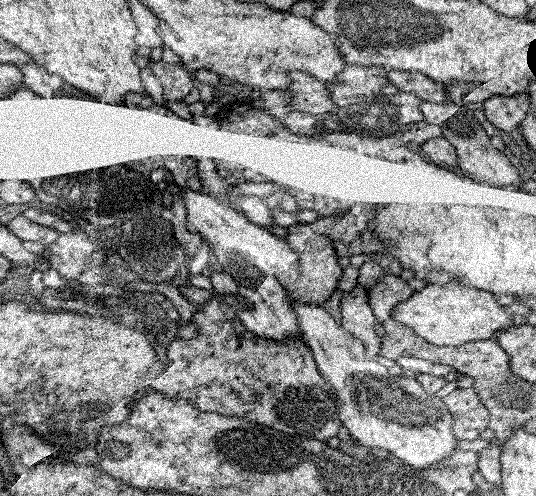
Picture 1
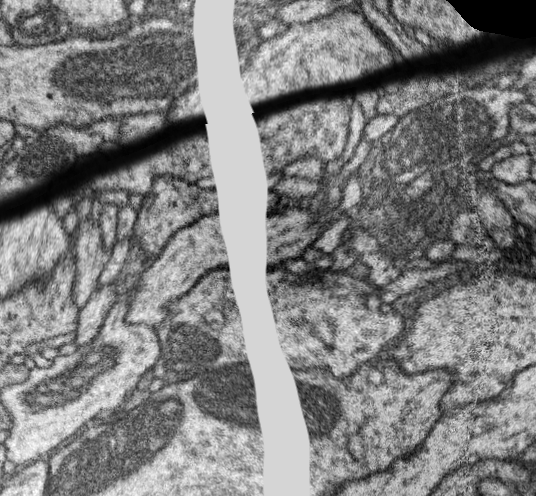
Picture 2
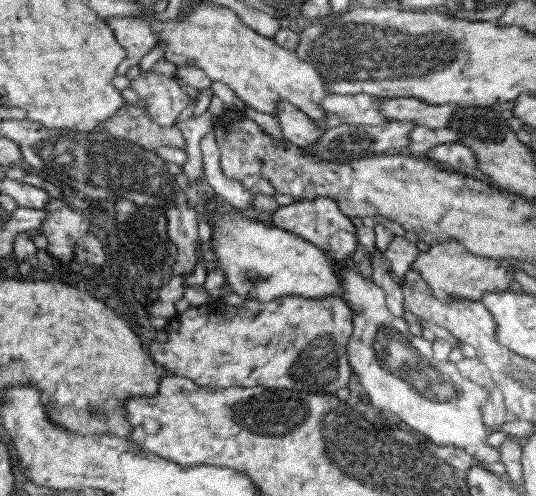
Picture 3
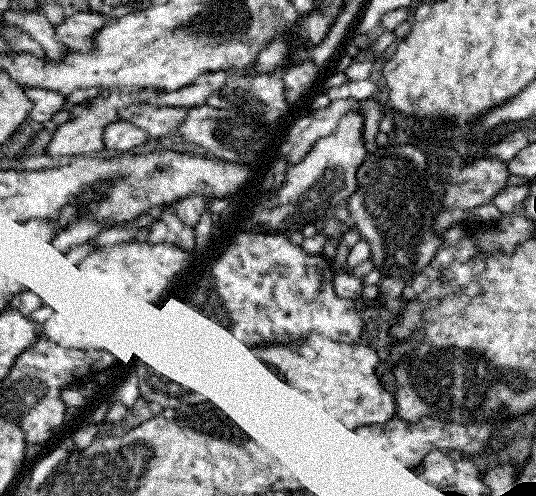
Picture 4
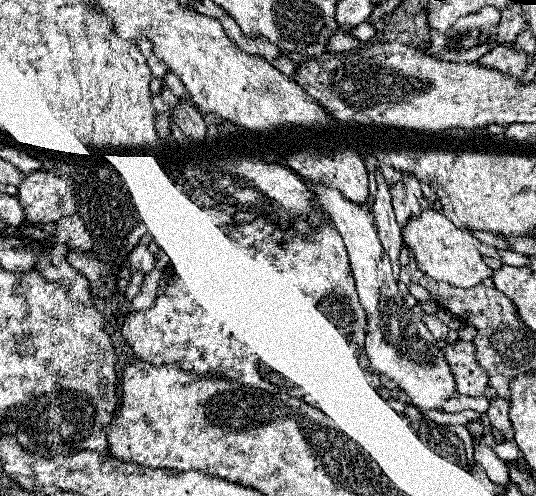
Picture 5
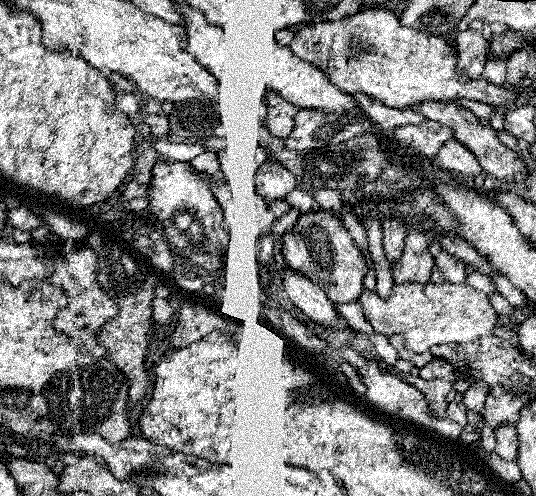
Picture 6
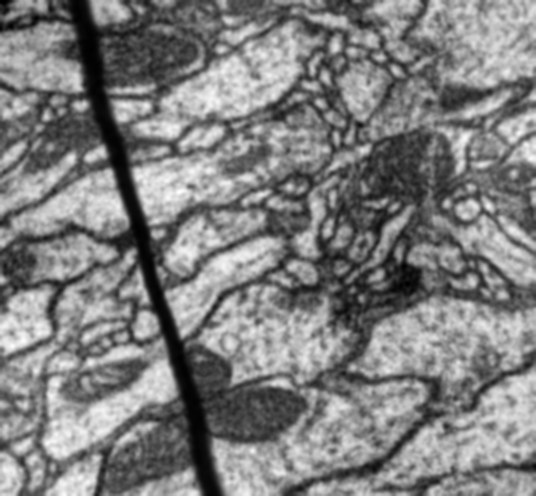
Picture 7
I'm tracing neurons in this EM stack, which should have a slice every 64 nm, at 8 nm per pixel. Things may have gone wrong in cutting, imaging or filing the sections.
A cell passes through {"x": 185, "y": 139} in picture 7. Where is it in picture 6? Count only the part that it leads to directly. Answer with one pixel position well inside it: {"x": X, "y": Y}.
{"x": 279, "y": 116}

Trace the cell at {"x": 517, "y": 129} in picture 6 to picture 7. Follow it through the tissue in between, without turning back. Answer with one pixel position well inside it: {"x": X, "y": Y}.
{"x": 11, "y": 107}

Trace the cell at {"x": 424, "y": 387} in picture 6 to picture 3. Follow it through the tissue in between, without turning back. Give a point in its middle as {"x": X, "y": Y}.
{"x": 441, "y": 349}

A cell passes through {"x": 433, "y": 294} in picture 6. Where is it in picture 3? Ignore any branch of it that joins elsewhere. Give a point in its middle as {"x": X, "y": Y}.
{"x": 447, "y": 271}

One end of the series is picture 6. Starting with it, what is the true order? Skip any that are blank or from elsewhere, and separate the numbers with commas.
6, 4, 5, 1, 3, 2, 7

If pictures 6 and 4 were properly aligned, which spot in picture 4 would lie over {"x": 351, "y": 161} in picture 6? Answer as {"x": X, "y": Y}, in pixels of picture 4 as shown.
{"x": 232, "y": 137}

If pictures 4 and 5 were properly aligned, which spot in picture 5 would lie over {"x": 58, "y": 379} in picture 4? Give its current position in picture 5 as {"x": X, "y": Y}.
{"x": 477, "y": 323}

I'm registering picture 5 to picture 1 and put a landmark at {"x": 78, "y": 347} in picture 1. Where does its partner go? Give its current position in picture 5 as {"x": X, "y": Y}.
{"x": 46, "y": 320}

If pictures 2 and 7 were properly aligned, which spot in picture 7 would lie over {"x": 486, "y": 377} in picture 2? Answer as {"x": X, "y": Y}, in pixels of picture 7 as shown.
{"x": 456, "y": 392}

